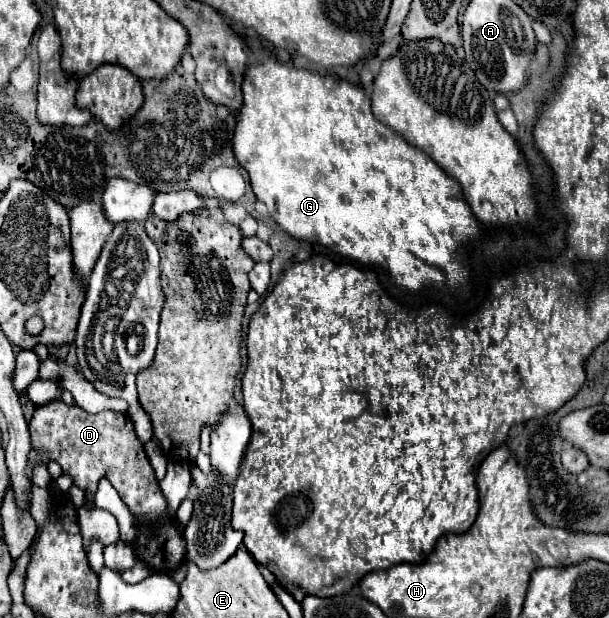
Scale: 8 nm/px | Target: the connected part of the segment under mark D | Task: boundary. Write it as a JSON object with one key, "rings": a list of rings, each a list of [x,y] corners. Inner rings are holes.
{"rings":[[[52,401],[38,407],[30,419],[32,445],[38,453],[48,453],[50,461],[60,463],[62,473],[70,475],[74,485],[94,495],[98,481],[110,473],[110,483],[120,493],[136,519],[136,537],[128,543],[134,549],[138,561],[148,565],[156,573],[168,573],[178,569],[186,557],[186,541],[168,513],[166,497],[154,477],[154,469],[144,453],[142,441],[136,437],[134,425],[126,413],[102,411],[98,415],[86,413],[80,405],[66,405],[64,401]],[[174,523],[174,525],[172,525]]]}

